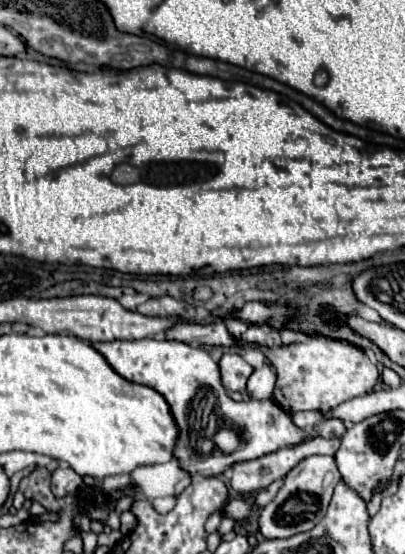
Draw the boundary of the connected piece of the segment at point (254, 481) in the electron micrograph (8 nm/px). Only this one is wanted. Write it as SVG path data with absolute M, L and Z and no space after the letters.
M314 437L296 447L278 449L274 453L258 457L258 459L236 463L232 467L232 487L238 493L254 493L254 491L266 489L272 481L284 477L304 457L334 455L338 451L340 441L342 441L340 437L332 437L332 439Z

